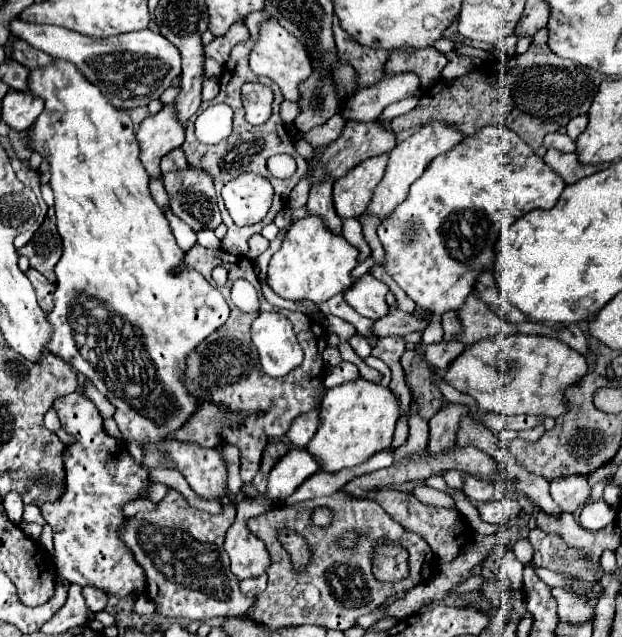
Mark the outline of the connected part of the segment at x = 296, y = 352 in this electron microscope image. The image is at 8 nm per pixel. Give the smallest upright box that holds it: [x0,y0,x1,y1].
[250,312,302,378]

